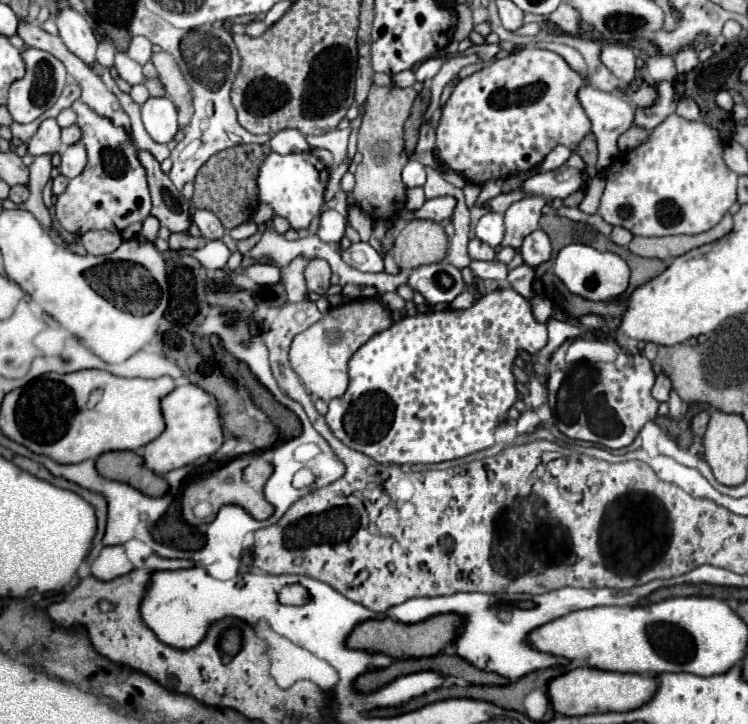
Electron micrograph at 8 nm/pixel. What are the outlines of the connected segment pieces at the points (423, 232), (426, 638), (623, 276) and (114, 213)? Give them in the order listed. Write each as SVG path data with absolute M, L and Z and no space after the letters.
M410 220L394 240L392 258L398 268L418 268L440 262L446 256L448 236L442 224L432 220Z
M442 614L442 616L432 616L424 622L418 624L400 624L390 618L382 620L364 620L360 622L350 636L346 638L346 646L354 650L366 650L366 652L380 652L390 658L422 658L422 656L434 656L446 646L454 642L458 618L452 614Z
M584 244L564 246L556 256L554 272L572 294L578 294L588 300L612 300L620 296L626 290L630 278L630 268L618 254L598 252L596 248Z
M82 100L72 104L78 114L76 126L82 130L82 144L88 152L88 164L82 174L72 178L66 190L56 198L56 218L60 226L76 236L90 230L122 232L134 222L144 222L152 210L144 166L138 160L138 148L130 134L112 120L96 114Z

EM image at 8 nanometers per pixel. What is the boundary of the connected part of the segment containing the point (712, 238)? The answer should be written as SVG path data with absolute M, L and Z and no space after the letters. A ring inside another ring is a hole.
M726 214L720 224L714 228L694 234L694 236L668 236L668 238L644 238L644 236L634 236L632 242L628 244L628 250L636 256L644 258L658 258L658 260L670 260L676 256L682 256L698 246L710 244L720 240L732 230L732 214Z

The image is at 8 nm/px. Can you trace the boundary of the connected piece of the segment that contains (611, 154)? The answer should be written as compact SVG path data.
M584 86L578 92L578 100L582 108L586 110L590 122L592 122L592 132L598 142L598 172L604 168L610 168L614 160L618 160L622 155L618 149L618 138L634 124L634 112L636 108L628 102L624 92L602 92L602 90L592 90L592 86Z

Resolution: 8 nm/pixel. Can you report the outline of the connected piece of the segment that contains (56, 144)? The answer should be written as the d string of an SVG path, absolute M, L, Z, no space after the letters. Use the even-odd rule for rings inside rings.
M48 118L40 124L38 132L28 142L28 154L58 154L60 150L60 126L54 118Z

